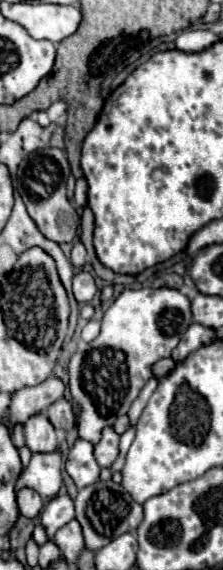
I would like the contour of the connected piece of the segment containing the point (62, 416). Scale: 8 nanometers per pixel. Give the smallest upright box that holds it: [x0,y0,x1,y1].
[47,398,75,430]

